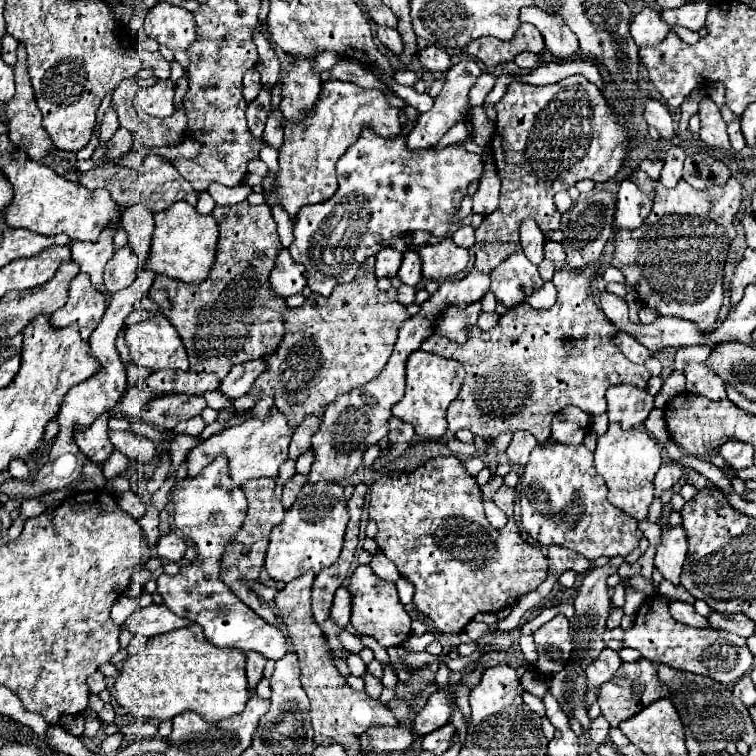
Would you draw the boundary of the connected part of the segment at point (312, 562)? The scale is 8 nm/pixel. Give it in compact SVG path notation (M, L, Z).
M320 480L316 484L304 484L292 508L286 510L284 520L270 532L270 544L264 560L264 568L270 578L288 584L306 572L318 574L332 566L340 556L348 518L342 482L334 484Z

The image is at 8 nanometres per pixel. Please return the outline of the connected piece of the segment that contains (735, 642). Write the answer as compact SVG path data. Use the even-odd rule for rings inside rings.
M664 596L646 598L636 612L634 626L624 632L624 646L636 648L646 660L664 662L672 668L708 676L716 682L730 684L740 680L752 666L752 652L746 646L746 640L724 630L712 628L688 628L686 624L676 622L668 612L668 600Z

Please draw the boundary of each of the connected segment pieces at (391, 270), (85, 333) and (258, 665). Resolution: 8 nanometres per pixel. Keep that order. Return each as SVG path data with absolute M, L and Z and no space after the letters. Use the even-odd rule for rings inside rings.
M382 248L376 254L376 276L384 278L384 276L396 276L398 268L400 268L400 260L402 254L394 248Z
M78 274L68 286L68 300L64 308L50 314L50 323L55 328L68 328L72 324L80 326L80 336L86 342L94 328L100 324L106 308L106 298L90 286L88 276Z
M244 652L246 656L246 674L248 674L248 684L250 684L250 692L254 692L256 684L262 678L262 670L264 670L264 656L256 654L256 652Z

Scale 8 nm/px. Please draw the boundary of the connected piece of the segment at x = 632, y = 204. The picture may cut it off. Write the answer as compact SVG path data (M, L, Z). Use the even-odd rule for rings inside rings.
M626 176L620 182L614 234L622 230L636 230L640 224L644 224L646 216L652 210L652 194L654 192L642 192L632 176Z

